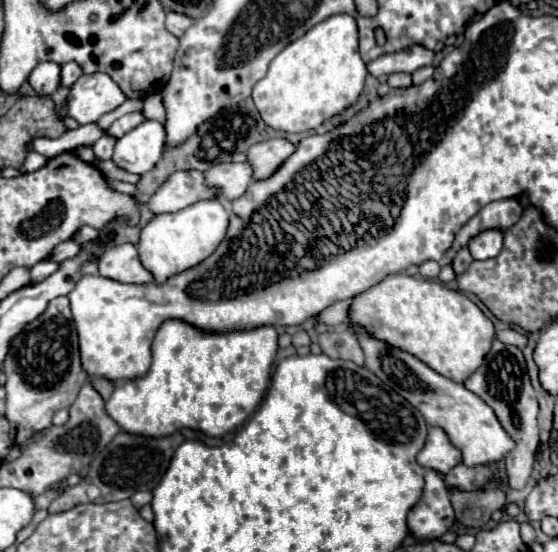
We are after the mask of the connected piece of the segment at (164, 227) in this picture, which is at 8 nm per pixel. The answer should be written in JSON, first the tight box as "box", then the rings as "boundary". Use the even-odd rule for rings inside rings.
{"box":[137,200,229,282],"boundary":[[[199,200],[179,212],[173,214],[157,214],[151,222],[141,230],[141,240],[137,244],[141,262],[151,274],[155,282],[165,282],[167,278],[197,266],[203,258],[215,252],[215,246],[225,238],[229,224],[229,210],[217,200]]]}

